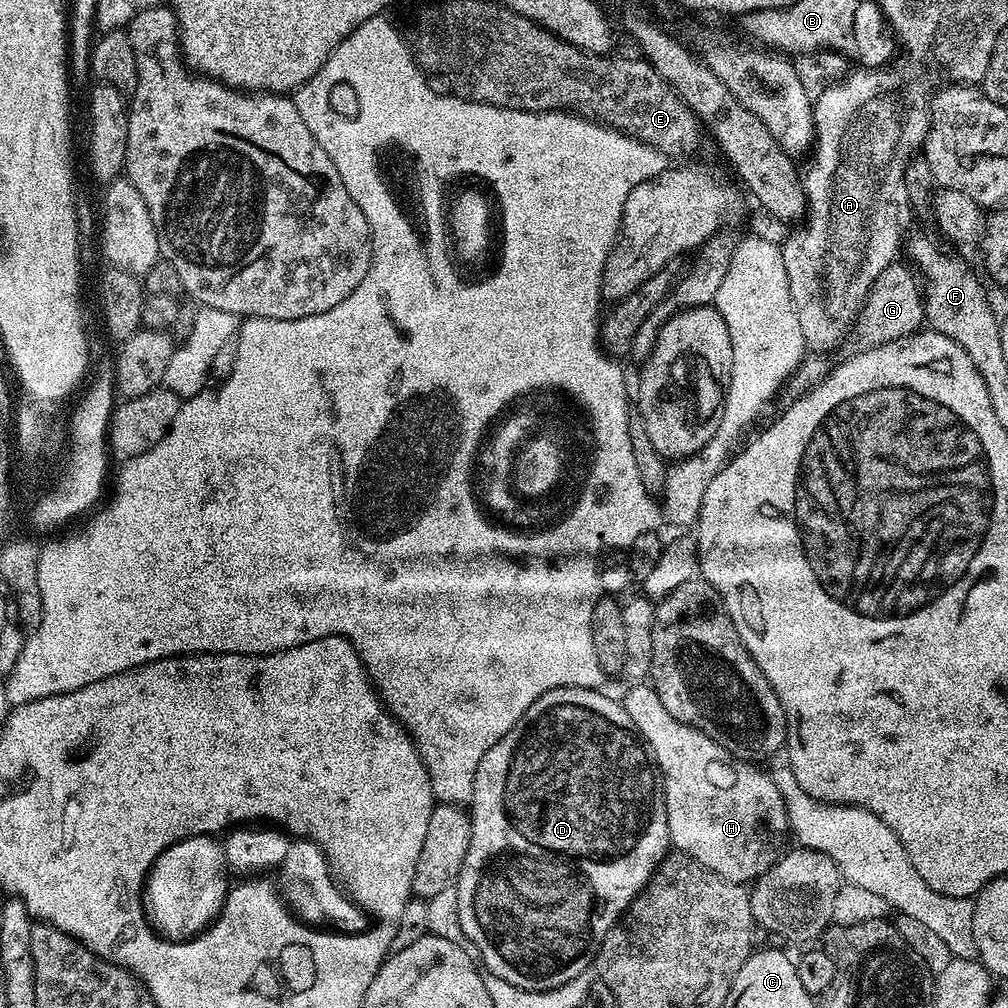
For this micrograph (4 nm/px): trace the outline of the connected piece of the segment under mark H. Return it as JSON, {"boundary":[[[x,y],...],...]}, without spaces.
{"boundary":[[[636,682],[631,687],[622,696],[622,703],[626,714],[630,714],[630,722],[634,722],[641,740],[647,744],[659,771],[660,782],[664,785],[671,847],[694,858],[703,868],[718,874],[718,878],[742,885],[755,882],[780,859],[785,847],[784,835],[787,837],[790,832],[786,806],[782,802],[782,794],[778,794],[778,786],[774,786],[771,775],[765,769],[764,772],[760,769],[763,767],[731,756],[725,748],[718,746],[718,742],[706,738],[706,734],[678,722],[678,718],[662,706],[662,698],[658,698],[651,683]]]}

